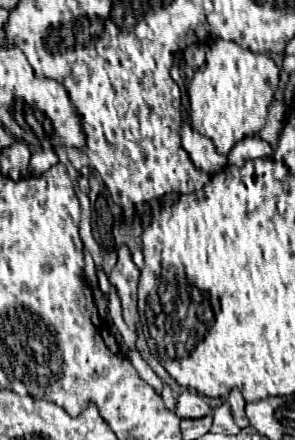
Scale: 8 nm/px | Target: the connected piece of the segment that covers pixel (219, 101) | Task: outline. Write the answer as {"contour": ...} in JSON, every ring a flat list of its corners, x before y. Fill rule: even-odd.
{"contour":[[213,40,207,46,207,62,195,70,195,76,189,85,190,124,193,130,213,140,219,154,229,154,229,150,243,138,257,136,265,126,267,108,273,102,273,94,279,84,279,68,267,54,251,52,239,44,227,40]]}

